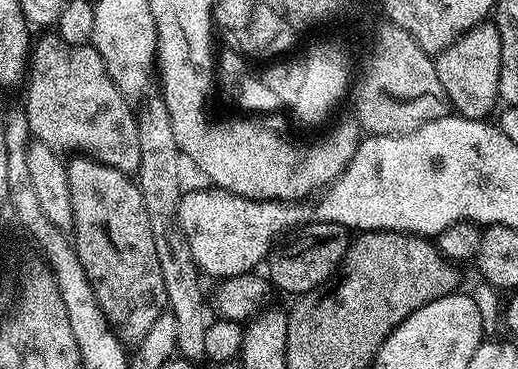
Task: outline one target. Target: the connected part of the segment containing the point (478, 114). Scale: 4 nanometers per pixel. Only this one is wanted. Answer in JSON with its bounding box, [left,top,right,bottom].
[434,23,500,120]

